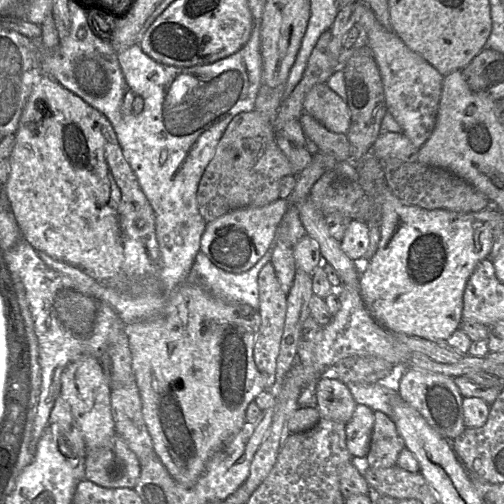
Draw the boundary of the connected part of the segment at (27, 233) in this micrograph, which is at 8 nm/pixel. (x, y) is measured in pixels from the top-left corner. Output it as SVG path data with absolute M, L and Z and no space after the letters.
M43 75L33 87L23 108L15 132L15 143L9 160L9 177L4 183L4 193L24 240L35 250L42 251L54 259L80 268L102 284L117 289L128 289L131 283L141 281L159 270L160 250L156 237L155 213L123 155L111 123L101 112L64 88L49 75Z

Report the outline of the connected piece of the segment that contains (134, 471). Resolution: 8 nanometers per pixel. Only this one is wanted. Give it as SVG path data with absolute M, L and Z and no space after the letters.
M114 434L106 444L88 449L85 456L85 478L106 488L134 488L141 464L126 442Z

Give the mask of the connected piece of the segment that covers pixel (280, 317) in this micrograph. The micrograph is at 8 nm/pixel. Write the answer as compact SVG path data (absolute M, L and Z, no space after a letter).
M272 262L267 263L258 275L259 308L261 324L254 341L254 362L264 378L266 391L272 391L276 386L276 360L279 354L280 341L284 330L287 295L282 290L276 277Z

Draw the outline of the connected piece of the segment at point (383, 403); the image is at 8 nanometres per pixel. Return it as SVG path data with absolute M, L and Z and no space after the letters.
M398 374L386 383L346 383L355 402L380 411L392 419L391 395L399 391Z

